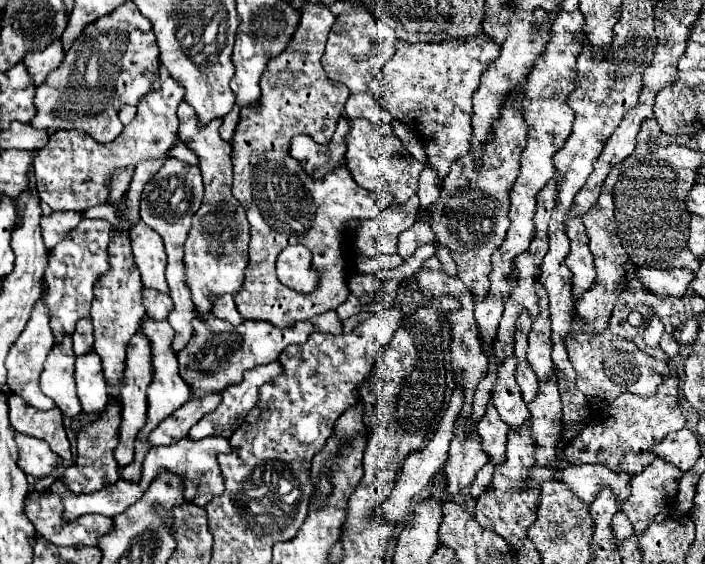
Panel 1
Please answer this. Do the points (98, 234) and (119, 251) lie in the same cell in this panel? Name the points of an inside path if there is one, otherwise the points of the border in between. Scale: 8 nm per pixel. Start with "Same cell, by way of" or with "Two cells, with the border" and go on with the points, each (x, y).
Two cells, with the border (89, 318), (92, 301), (94, 301), (96, 283), (98, 283), (100, 277), (103, 277), (111, 269), (111, 257), (108, 247), (112, 231)

